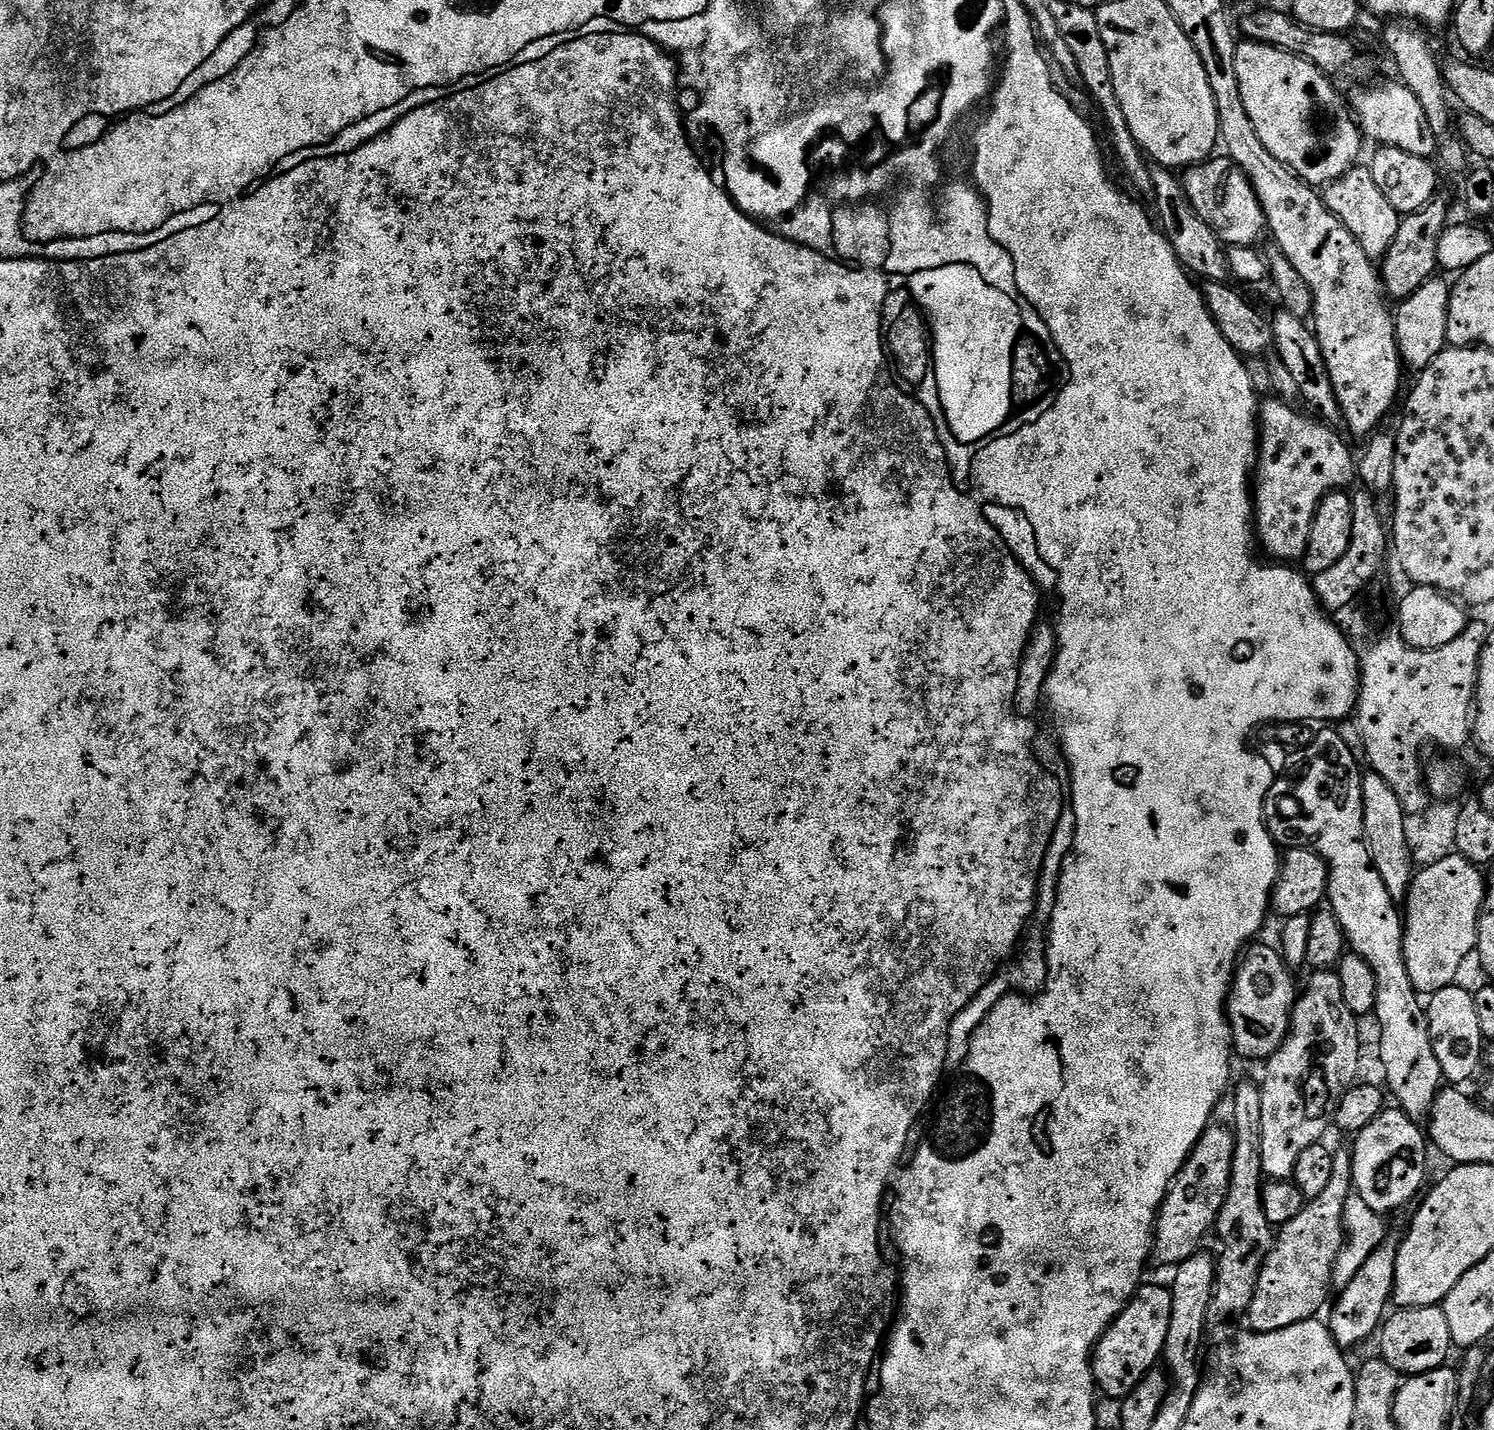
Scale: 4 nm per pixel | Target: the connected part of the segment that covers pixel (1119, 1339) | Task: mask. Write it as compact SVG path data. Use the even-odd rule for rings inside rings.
M1141 1283L1130 1303L1102 1334L1092 1351L1092 1378L1103 1395L1123 1400L1148 1372L1161 1363L1166 1334L1172 1321L1172 1289L1160 1284Z

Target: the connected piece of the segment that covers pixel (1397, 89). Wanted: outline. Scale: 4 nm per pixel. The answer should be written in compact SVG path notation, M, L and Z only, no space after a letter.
M1402 82L1396 84L1372 84L1369 88L1360 88L1350 96L1352 115L1359 124L1365 141L1385 148L1397 148L1415 156L1432 160L1438 152L1438 138L1426 122L1426 114L1418 98Z

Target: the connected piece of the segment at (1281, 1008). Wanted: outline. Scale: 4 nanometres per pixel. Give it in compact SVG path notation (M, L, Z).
M1261 942L1249 943L1239 957L1232 987L1228 989L1228 1029L1232 1031L1232 1047L1237 1057L1267 1061L1281 1048L1288 1036L1292 1008L1296 1005L1298 984L1293 969L1275 947Z

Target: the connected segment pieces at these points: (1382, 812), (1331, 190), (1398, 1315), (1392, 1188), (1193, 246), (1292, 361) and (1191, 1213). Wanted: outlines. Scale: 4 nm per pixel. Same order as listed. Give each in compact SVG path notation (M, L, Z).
M1368 770L1360 777L1362 782L1362 822L1364 823L1364 841L1370 850L1370 858L1390 890L1394 902L1404 902L1408 898L1408 888L1412 885L1414 863L1410 846L1406 842L1405 817L1402 802L1398 802L1394 790L1382 778L1382 774Z
M1357 166L1350 169L1345 176L1327 185L1322 195L1328 211L1339 218L1342 226L1350 230L1350 234L1354 234L1358 246L1366 250L1368 257L1374 262L1383 260L1386 250L1390 250L1390 242L1394 242L1394 234L1398 234L1402 217L1394 210L1394 206L1390 206L1390 202L1386 202L1386 197L1382 190L1378 190L1374 174L1370 174L1368 167Z
M1443 1307L1400 1308L1394 1312L1385 1319L1378 1333L1382 1359L1405 1377L1445 1367L1449 1363L1448 1355L1454 1352L1454 1345Z
M1385 1107L1378 1118L1370 1122L1370 1126L1355 1133L1354 1140L1356 1145L1351 1145L1350 1148L1352 1186L1355 1195L1360 1196L1362 1202L1370 1206L1370 1210L1381 1214L1396 1212L1399 1208L1406 1207L1412 1199L1415 1201L1425 1191L1424 1179L1428 1176L1430 1144L1426 1139L1425 1129L1400 1111L1399 1107Z
M1153 167L1152 178L1154 182L1154 193L1157 200L1154 205L1154 216L1158 221L1158 227L1170 242L1178 262L1183 266L1185 272L1201 281L1213 280L1219 284L1229 279L1228 254L1225 245L1221 244L1216 231L1211 224L1202 222L1198 210L1190 202L1183 183L1178 179L1177 173L1170 168Z
M1283 310L1271 313L1270 323L1272 343L1275 352L1280 354L1280 364L1288 371L1288 376L1292 379L1293 386L1300 391L1301 398L1309 404L1307 407L1325 424L1343 425L1342 410L1338 406L1338 398L1334 398L1334 386L1330 383L1330 370L1326 370L1326 358L1322 358L1322 346L1318 346L1315 331L1305 321L1294 318L1294 314Z
M1219 1122L1209 1124L1202 1138L1186 1158L1182 1170L1173 1178L1166 1198L1156 1216L1152 1237L1151 1259L1160 1264L1175 1266L1201 1251L1204 1239L1215 1229L1222 1202L1228 1193L1230 1166L1234 1158L1236 1138L1231 1127L1223 1128Z

